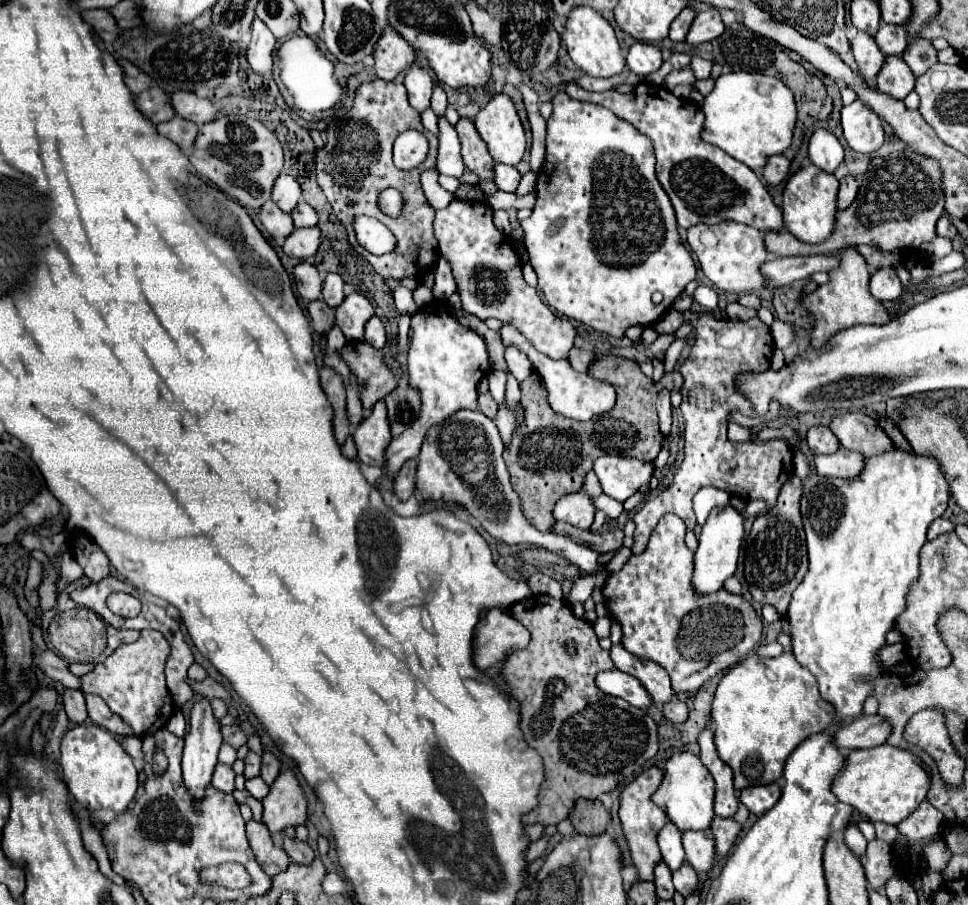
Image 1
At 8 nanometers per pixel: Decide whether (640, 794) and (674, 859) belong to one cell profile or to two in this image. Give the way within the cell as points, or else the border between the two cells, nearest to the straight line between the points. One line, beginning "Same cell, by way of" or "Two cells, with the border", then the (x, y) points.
Two cells, with the border (662, 860), (661, 852), (657, 841), (657, 833), (659, 833), (659, 831), (664, 827), (664, 824), (668, 820)

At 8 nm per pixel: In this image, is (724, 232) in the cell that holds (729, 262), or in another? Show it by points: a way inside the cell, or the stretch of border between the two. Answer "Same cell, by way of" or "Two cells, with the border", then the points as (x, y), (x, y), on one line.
Same cell, by way of (731, 245)

